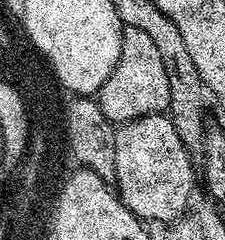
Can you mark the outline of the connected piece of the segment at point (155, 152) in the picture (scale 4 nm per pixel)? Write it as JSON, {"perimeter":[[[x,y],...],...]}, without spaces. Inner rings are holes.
{"perimeter":[[[148,113],[145,117],[131,118],[116,129],[116,179],[115,192],[124,206],[145,223],[164,221],[171,223],[179,220],[189,212],[188,200],[192,197],[192,188],[198,185],[198,173],[192,170],[194,158],[178,139],[178,131],[174,131],[174,123],[164,113]]]}

